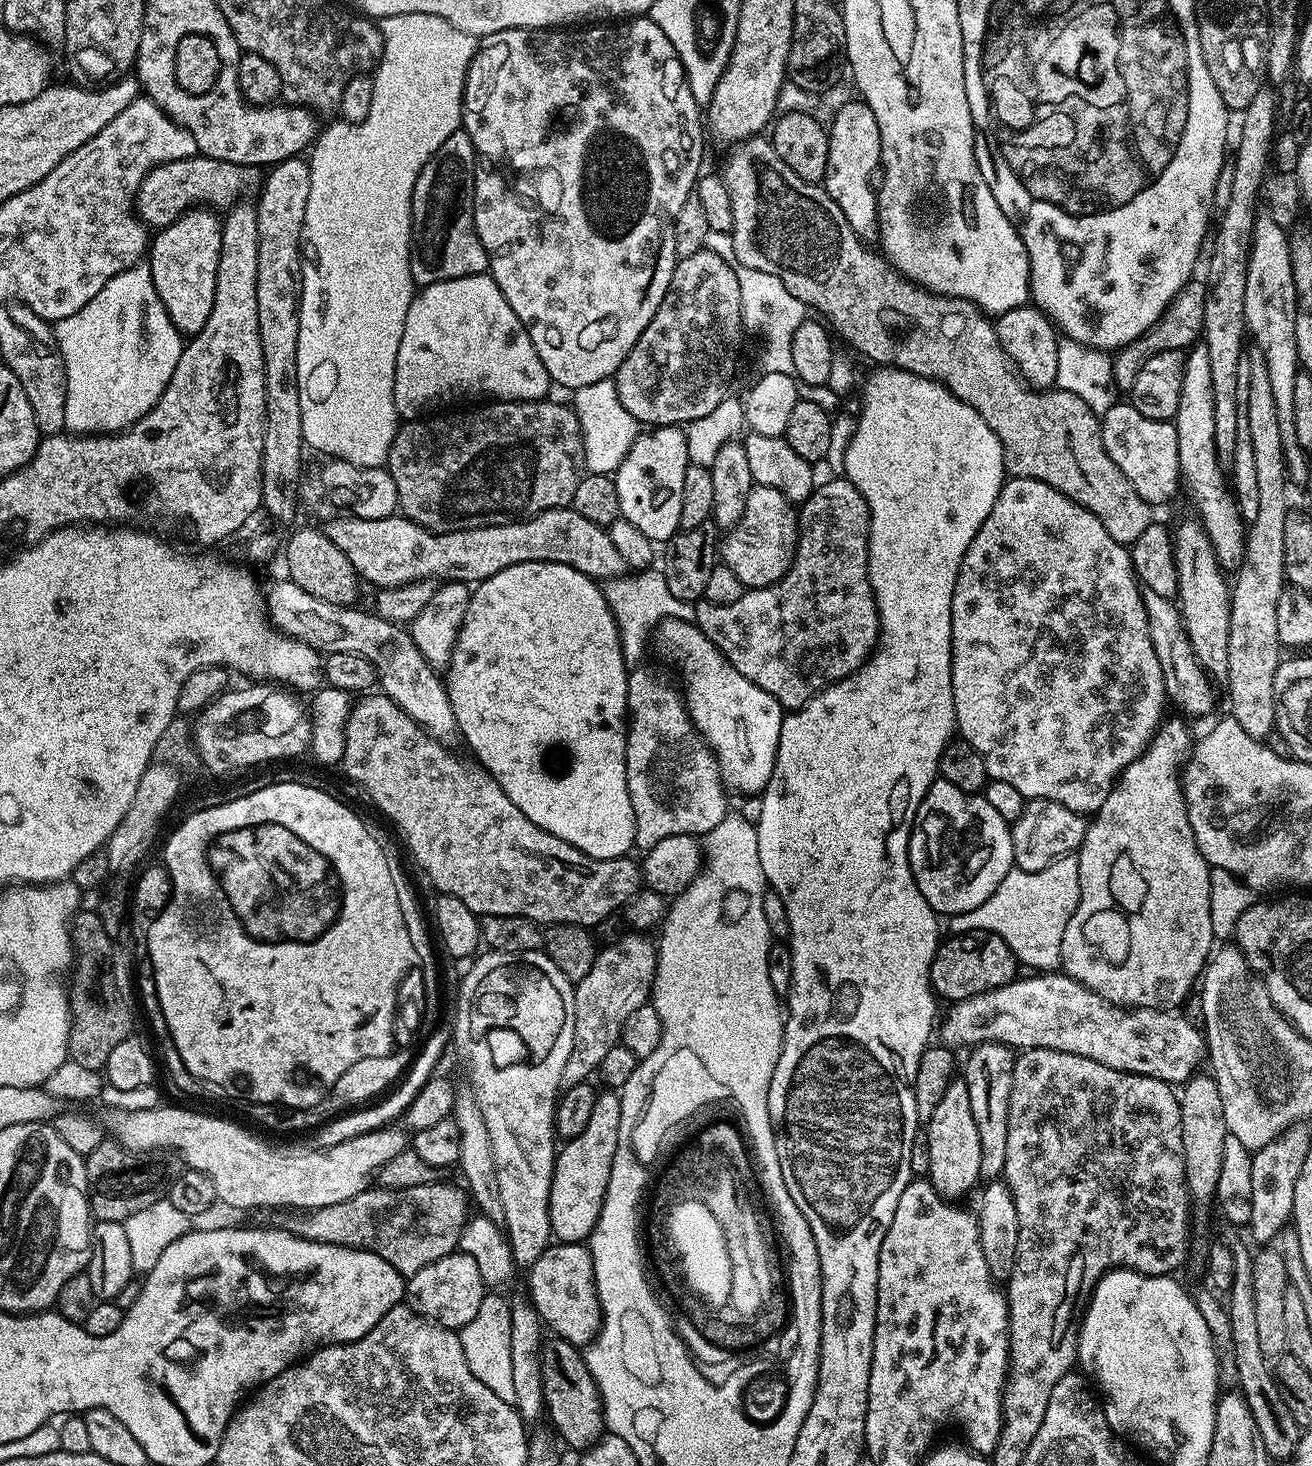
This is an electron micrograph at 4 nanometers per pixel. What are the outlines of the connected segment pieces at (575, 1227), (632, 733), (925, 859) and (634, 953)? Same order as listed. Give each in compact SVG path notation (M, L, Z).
M601 1091L594 1102L586 1130L582 1130L578 1138L567 1141L556 1153L548 1213L553 1237L561 1244L578 1244L587 1241L592 1235L608 1189L610 1170L618 1159L619 1152L616 1151L622 1148L619 1136L621 1118L619 1091Z
M639 666L628 674L626 782L634 806L635 847L640 850L674 834L710 833L730 811L716 755L693 724L674 680L673 684L660 668Z
M937 778L918 806L916 821L912 823L912 833L908 839L908 861L914 882L932 909L938 914L944 915L945 912L945 917L951 918L982 906L982 902L986 902L986 898L998 890L1002 878L1012 871L1013 858L1009 821L1004 820L1002 814L998 814L998 810L994 810L994 806L990 806L982 794L963 792L949 780Z
M632 934L599 949L586 978L575 981L576 1017L574 1018L574 1046L566 1066L562 1069L561 1085L569 1088L583 1084L588 1075L599 1069L602 1058L615 1044L620 1043L622 1022L638 1010L638 1006L649 1003L652 983L656 977L657 945L647 940L647 935Z

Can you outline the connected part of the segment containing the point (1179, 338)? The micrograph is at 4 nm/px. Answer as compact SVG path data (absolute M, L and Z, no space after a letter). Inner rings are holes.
M1193 278L1178 290L1176 297L1168 304L1168 309L1157 318L1154 326L1147 328L1134 342L1115 353L1112 360L1113 382L1124 394L1131 393L1134 378L1138 378L1138 370L1154 354L1162 354L1162 350L1188 350L1201 339L1204 331L1204 311L1206 310L1206 284L1203 279Z

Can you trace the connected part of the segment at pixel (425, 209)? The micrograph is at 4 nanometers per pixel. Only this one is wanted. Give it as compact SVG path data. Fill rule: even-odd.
M463 130L450 134L446 142L434 150L426 166L422 166L412 195L412 253L408 259L417 285L488 272L488 255L476 233L472 213L477 168L476 147Z

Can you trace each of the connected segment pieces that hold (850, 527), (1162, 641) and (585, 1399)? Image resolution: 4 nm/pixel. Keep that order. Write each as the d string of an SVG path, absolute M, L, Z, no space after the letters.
M830 478L824 485L813 487L807 500L798 508L798 535L796 537L796 553L792 559L792 565L788 572L778 582L761 588L749 588L744 591L738 602L729 604L715 604L706 599L695 601L695 627L702 630L706 638L726 657L729 665L738 670L746 678L750 678L752 684L757 684L761 692L765 692L775 700L779 707L785 710L795 710L805 704L811 696L828 687L829 684L837 684L847 676L853 676L863 664L868 663L869 656L876 651L880 639L880 612L876 608L876 599L872 596L872 587L868 577L868 527L870 526L870 514L866 506L866 498L855 488L847 478Z
M1143 589L1146 622L1150 626L1150 642L1154 642L1154 654L1158 654L1158 666L1164 675L1164 694L1188 716L1204 716L1212 708L1213 681L1198 662L1184 629L1184 620L1175 599L1167 600L1154 590Z
M552 1338L545 1343L540 1350L540 1374L542 1386L544 1387L544 1407L547 1419L552 1419L556 1432L572 1448L587 1450L605 1435L606 1425L604 1423L604 1403L600 1400L600 1391L590 1374L587 1362L584 1361L581 1349L569 1340Z

